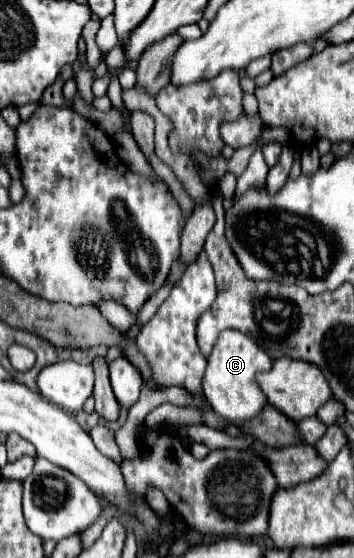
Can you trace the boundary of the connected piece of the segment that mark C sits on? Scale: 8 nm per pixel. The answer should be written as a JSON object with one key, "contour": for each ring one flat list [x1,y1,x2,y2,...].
{"contour":[[226,329,218,335,218,341,212,349,212,355,208,357,208,367,204,373,204,385,202,391,206,399,210,401,214,413,218,413,224,421,242,425,264,409,268,403,268,397,262,393,262,389,256,383,256,373,260,371,270,371,272,359,268,353,264,353,248,335,236,331,236,329]]}

